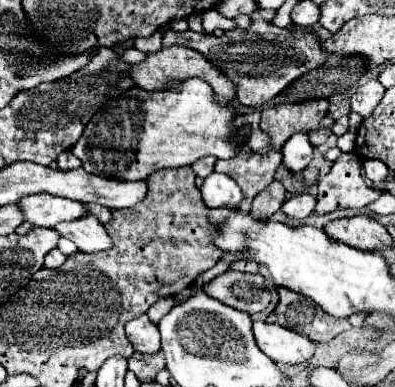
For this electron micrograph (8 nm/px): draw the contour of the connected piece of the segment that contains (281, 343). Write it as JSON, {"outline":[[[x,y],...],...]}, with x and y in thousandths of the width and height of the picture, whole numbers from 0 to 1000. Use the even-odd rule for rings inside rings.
{"outline":[[[656,829],[656,835],[641,835],[641,860],[656,902],[671,917],[681,917],[696,938],[757,943],[757,938],[787,933],[797,912],[792,881],[711,840],[681,840]]]}

